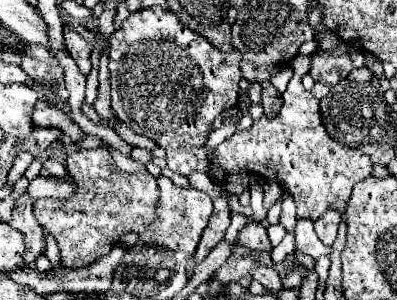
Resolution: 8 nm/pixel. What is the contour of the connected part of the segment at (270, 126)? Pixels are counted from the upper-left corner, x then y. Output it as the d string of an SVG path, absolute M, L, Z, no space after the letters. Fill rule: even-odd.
M297 53L291 61L291 67L293 79L283 93L283 107L277 117L261 121L259 129L253 127L249 133L245 133L245 137L239 135L227 139L215 147L213 157L225 175L257 173L265 181L279 183L295 199L297 219L317 221L325 209L335 209L339 213L345 211L353 185L373 175L373 161L369 155L337 143L325 131L319 99L315 99L311 91L303 89L301 85L303 75L309 73L311 55Z

